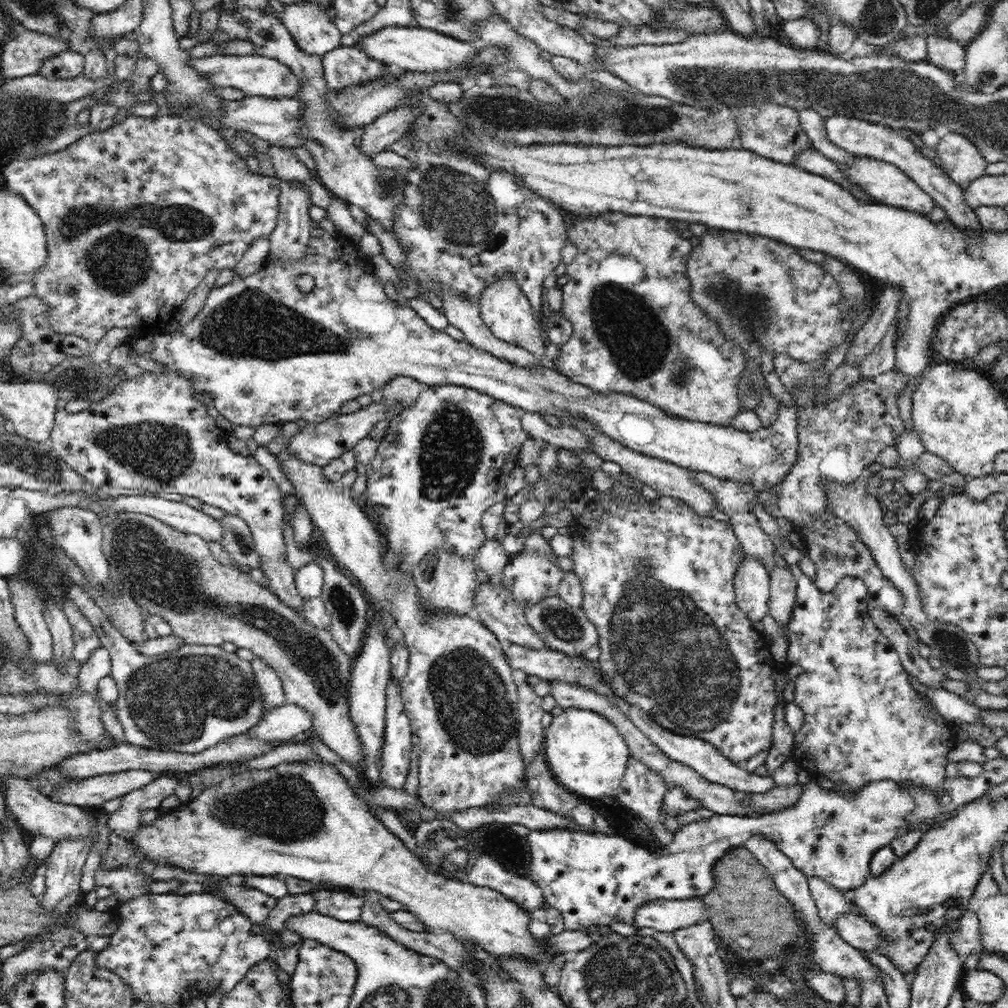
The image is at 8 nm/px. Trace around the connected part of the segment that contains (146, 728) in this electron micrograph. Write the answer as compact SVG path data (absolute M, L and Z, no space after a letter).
M64 580L64 590L76 608L84 608L90 614L94 629L99 635L102 647L110 656L111 675L119 686L118 717L123 727L126 742L136 746L146 746L152 750L173 750L177 753L196 754L214 746L232 734L240 734L259 724L261 716L260 691L252 674L250 661L236 653L224 651L218 645L188 645L177 651L161 655L142 654L132 648L129 641L109 622L108 617L97 608L94 600L78 585Z

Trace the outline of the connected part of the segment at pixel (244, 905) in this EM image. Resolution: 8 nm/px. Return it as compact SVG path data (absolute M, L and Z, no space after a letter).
M221 878L221 881L220 887L210 890L210 892L226 894L232 902L236 903L236 906L247 911L253 924L262 922L278 902L278 898L274 898L274 896L256 888L249 888L248 886L235 887L230 885L225 878Z

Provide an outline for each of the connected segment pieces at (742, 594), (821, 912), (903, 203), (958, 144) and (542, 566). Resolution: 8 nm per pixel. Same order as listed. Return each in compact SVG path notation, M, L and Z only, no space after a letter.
M748 557L735 580L735 600L749 622L760 622L769 613L771 574Z
M809 877L809 889L818 911L818 918L841 938L837 922L844 915L855 911L852 901L848 901L843 893L816 877Z
M856 157L853 166L845 170L847 174L850 174L851 179L854 182L859 182L859 185L863 186L863 189L867 190L872 196L879 198L884 205L906 210L927 219L938 205L931 194L924 192L910 177L894 165Z
M950 131L940 140L936 150L944 171L963 189L985 174L988 160L966 134Z
M522 551L516 558L511 557L503 572L502 582L508 587L512 587L516 597L528 599L532 603L538 603L543 597L555 596L562 579L562 572L546 560L541 560L537 554L531 556L526 551Z

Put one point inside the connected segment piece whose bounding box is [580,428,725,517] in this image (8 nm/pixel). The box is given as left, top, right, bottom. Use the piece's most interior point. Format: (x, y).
(670, 480)

